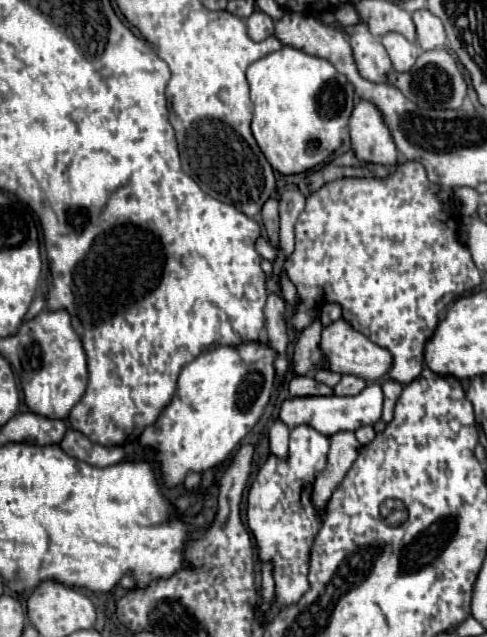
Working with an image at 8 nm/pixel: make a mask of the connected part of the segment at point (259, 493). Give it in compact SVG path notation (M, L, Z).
M297 426L291 432L289 440L289 458L279 460L269 456L269 460L259 470L251 490L249 490L249 508L247 522L249 530L257 542L259 558L273 560L275 564L275 584L277 584L277 606L297 602L307 590L307 560L309 548L315 534L321 528L321 520L315 516L311 502L311 486L315 476L327 464L329 438L319 434L313 428Z

